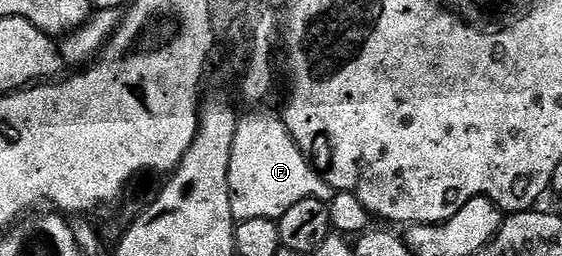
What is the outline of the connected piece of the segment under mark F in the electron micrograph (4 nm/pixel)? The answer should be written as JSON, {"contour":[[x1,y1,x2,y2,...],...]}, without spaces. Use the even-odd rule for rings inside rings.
{"contour":[[258,112,255,116,243,115,238,121,236,138,232,142,232,162,230,163,230,201,235,221,241,222,252,218,264,218,275,222,284,214,288,214,291,206,305,200,329,201,332,189,326,184,321,172,316,171,313,164,291,138,290,132,277,115,265,116]]}

